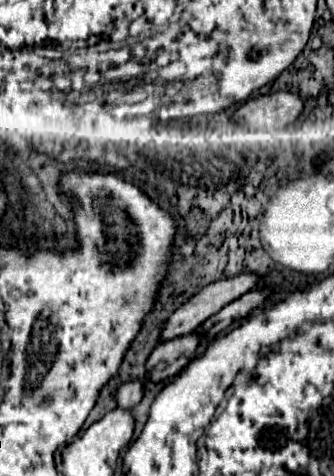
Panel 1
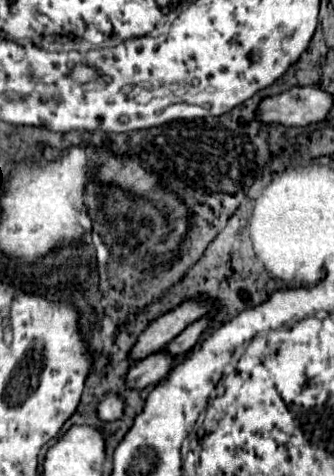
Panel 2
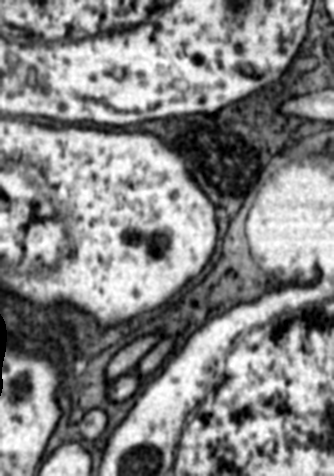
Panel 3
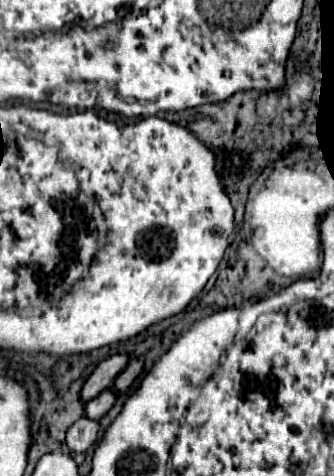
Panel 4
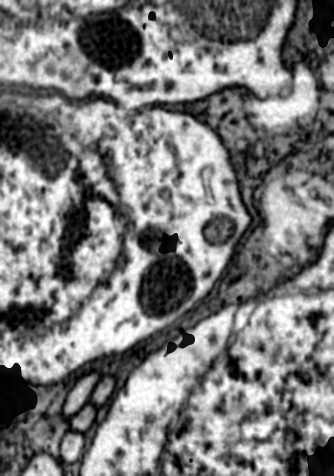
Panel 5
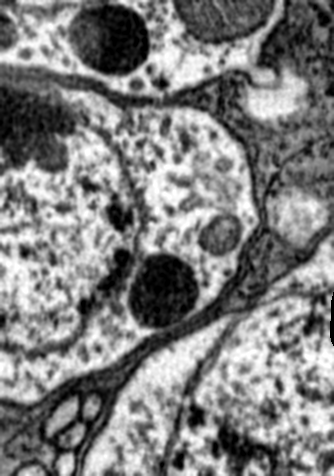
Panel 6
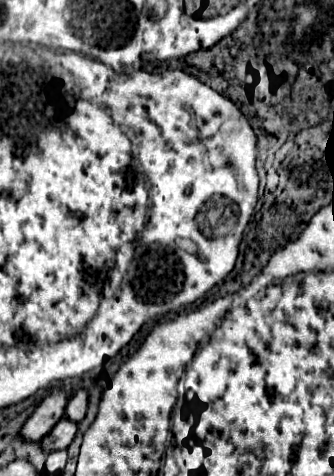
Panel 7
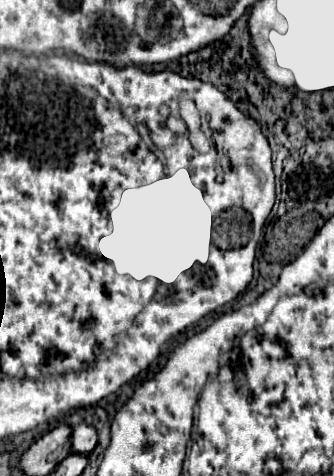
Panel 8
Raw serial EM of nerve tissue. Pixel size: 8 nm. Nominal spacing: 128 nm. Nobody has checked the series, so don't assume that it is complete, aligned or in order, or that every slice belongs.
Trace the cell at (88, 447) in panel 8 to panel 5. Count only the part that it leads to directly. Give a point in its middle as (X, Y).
(104, 389)

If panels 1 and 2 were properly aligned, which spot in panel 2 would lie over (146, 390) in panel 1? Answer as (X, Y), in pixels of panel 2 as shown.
(143, 390)

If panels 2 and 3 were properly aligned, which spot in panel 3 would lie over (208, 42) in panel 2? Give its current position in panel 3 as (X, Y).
(212, 34)

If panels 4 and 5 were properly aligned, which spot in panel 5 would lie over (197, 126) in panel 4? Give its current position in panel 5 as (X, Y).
(195, 126)

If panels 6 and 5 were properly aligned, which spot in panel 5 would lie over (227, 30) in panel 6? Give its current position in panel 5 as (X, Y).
(227, 33)

